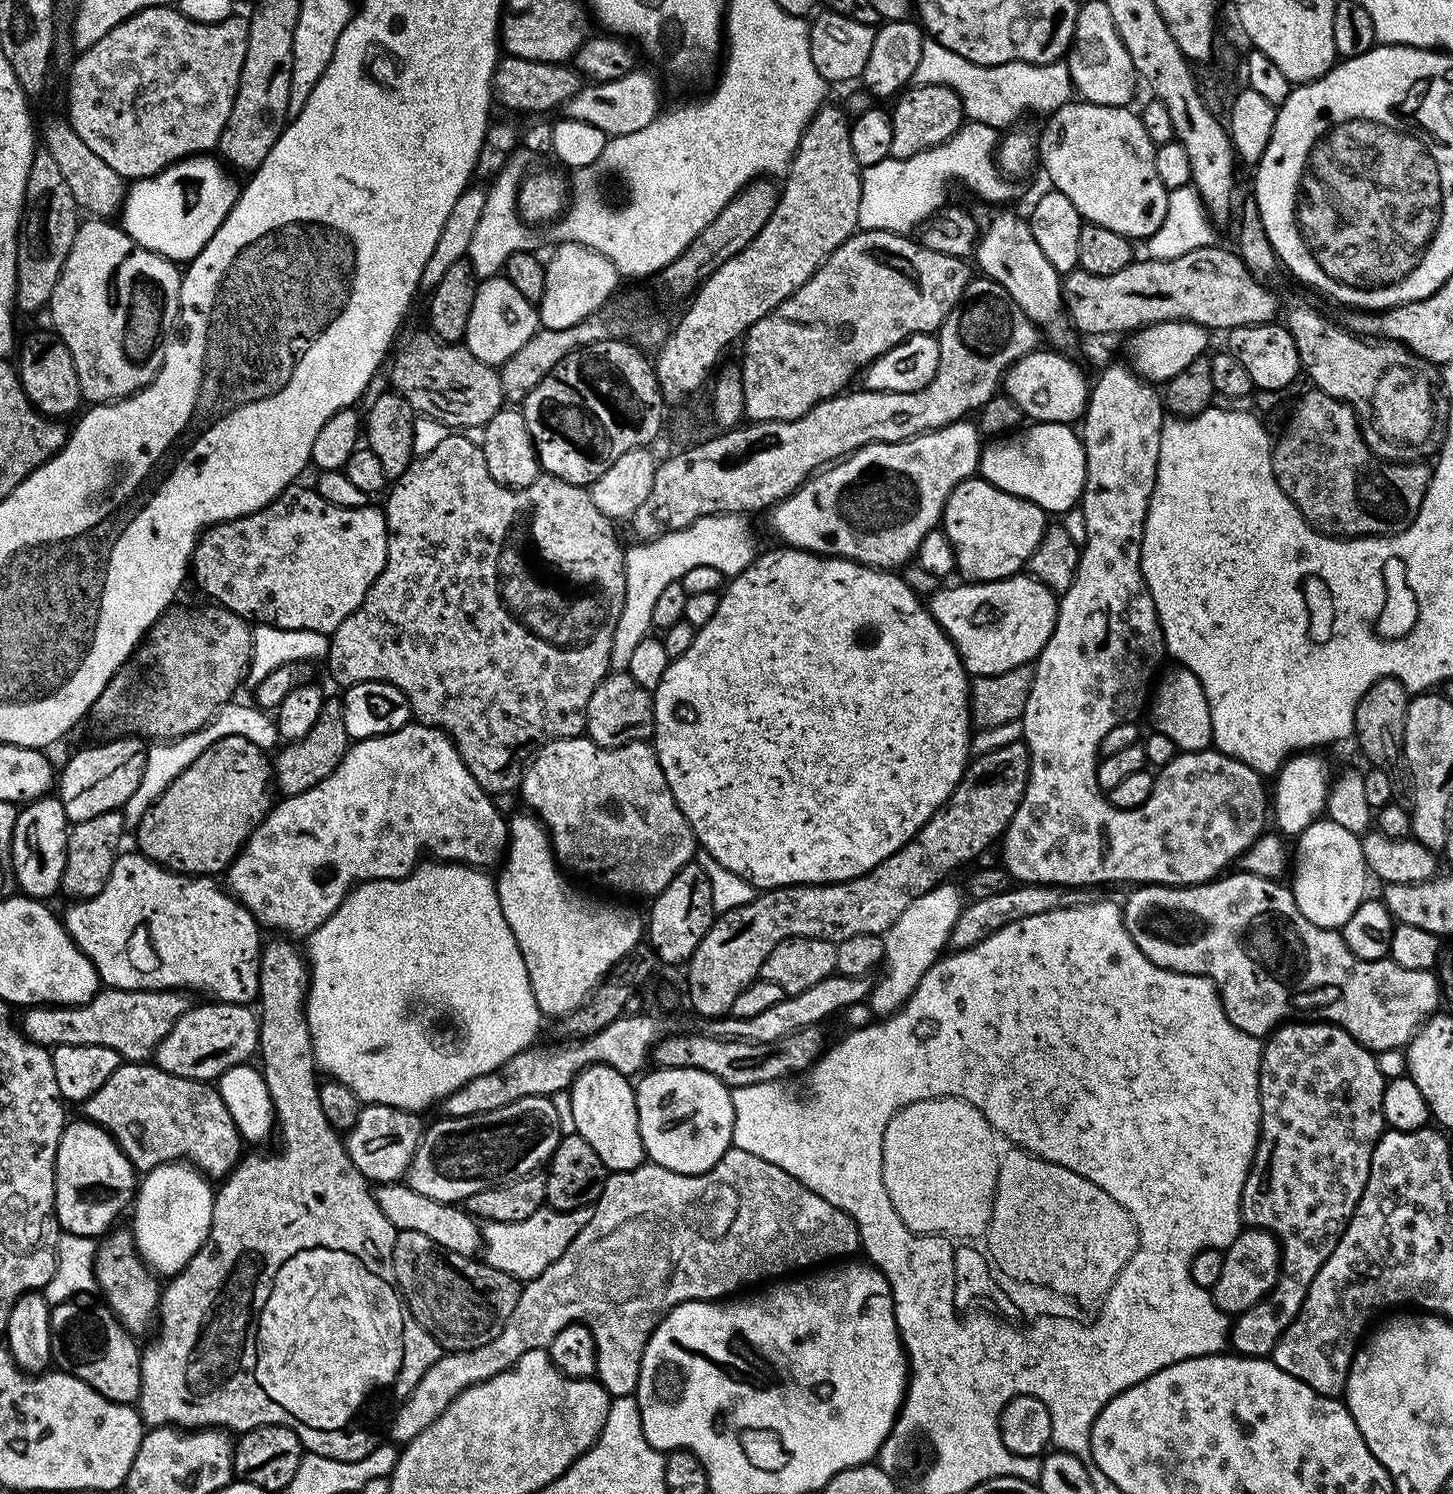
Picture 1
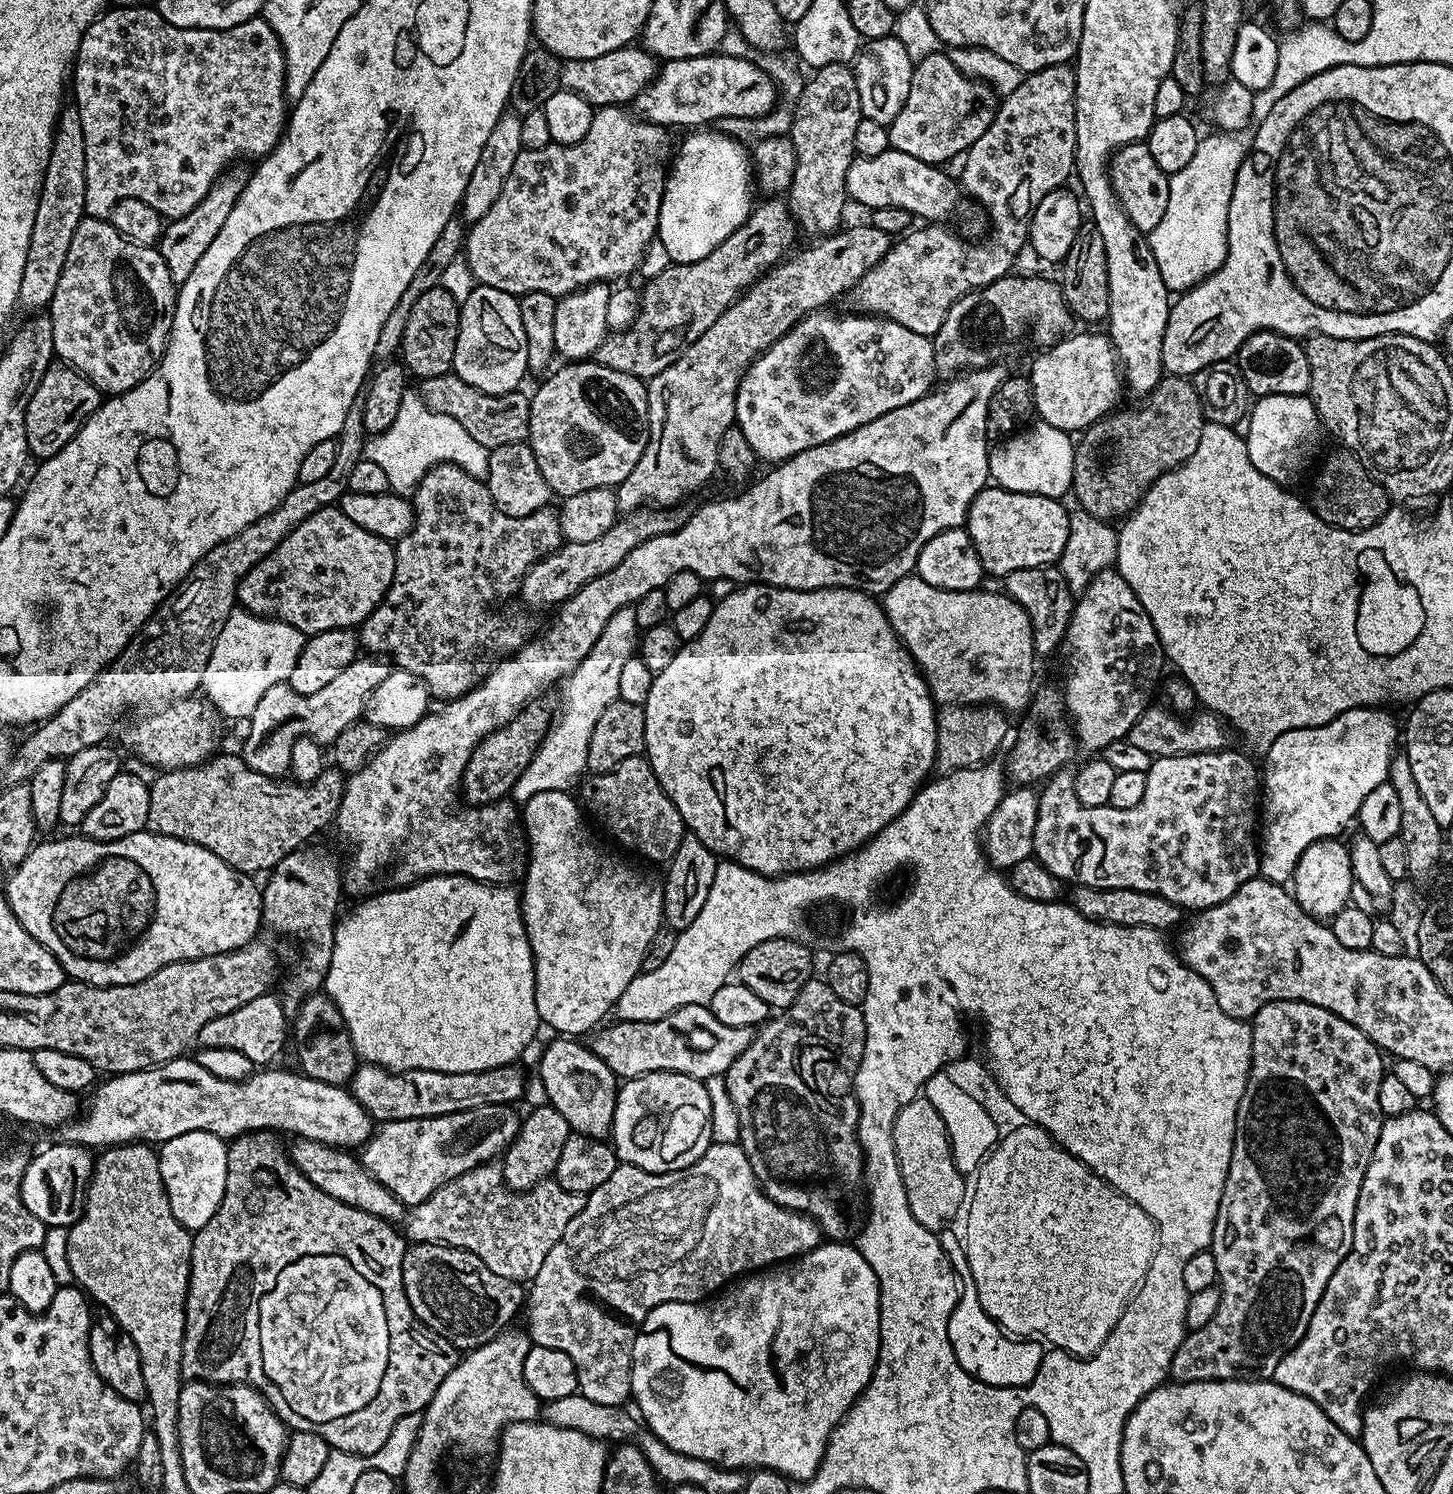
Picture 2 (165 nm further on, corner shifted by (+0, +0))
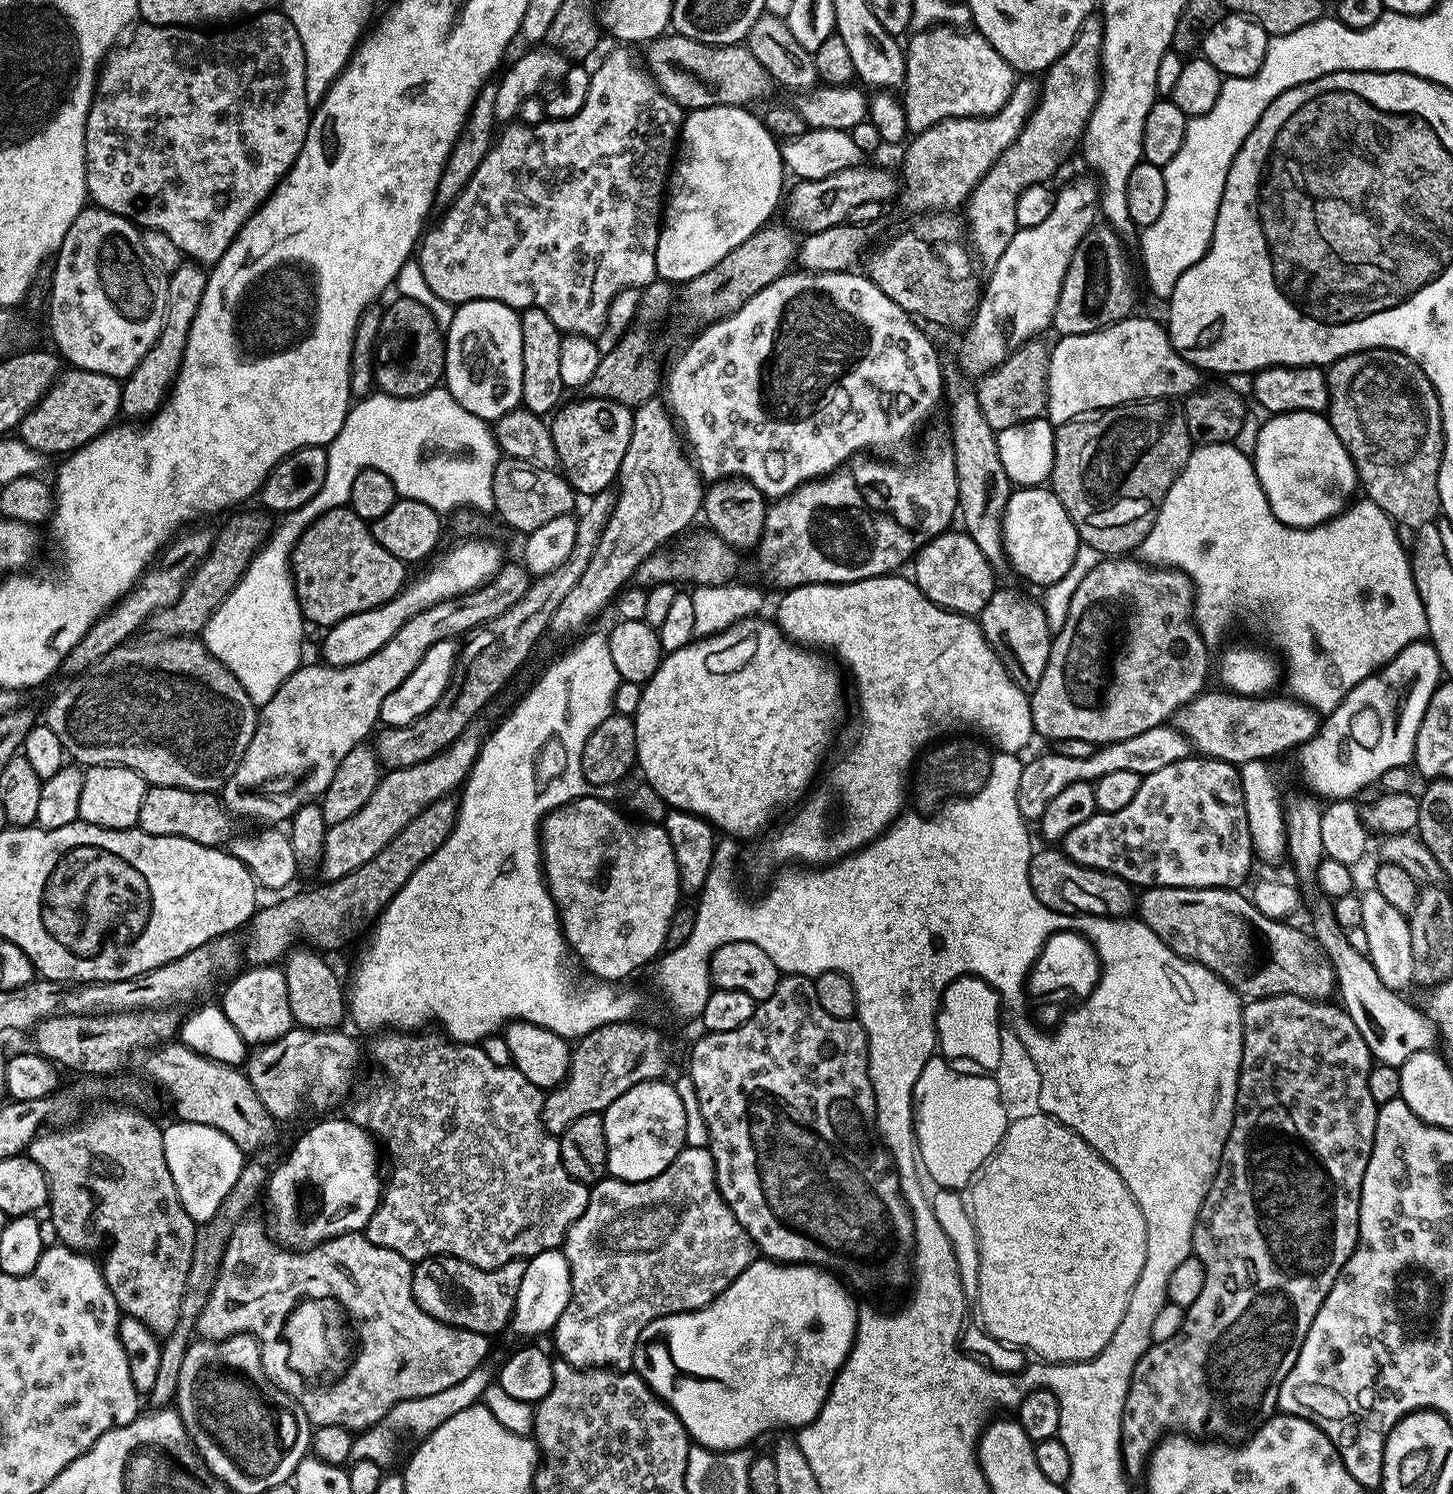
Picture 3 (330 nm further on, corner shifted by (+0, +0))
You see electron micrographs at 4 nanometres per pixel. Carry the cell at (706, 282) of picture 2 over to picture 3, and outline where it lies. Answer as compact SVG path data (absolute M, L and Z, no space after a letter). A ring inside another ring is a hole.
M861 166L859 168L847 168L846 170L838 170L838 174L830 174L826 178L818 178L817 180L800 180L791 188L786 196L786 204L788 200L788 220L787 223L793 229L799 230L801 233L821 232L822 230L830 230L834 226L843 224L848 221L850 214L862 203L878 202L884 204L888 200L897 199L898 193L901 191L902 184L892 172L887 172L884 168L868 168L869 166Z

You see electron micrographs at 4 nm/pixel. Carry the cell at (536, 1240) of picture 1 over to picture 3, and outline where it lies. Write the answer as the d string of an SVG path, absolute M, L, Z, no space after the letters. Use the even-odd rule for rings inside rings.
M420 1030L415 1034L380 1034L372 1044L372 1056L380 1063L384 1072L389 1072L388 1088L376 1088L368 1092L349 1112L347 1119L367 1130L377 1141L388 1140L388 1156L396 1160L392 1177L387 1177L380 1204L370 1218L366 1229L368 1241L374 1246L394 1250L409 1262L419 1262L429 1256L453 1256L470 1262L476 1268L500 1268L511 1260L531 1258L551 1248L559 1249L564 1243L570 1225L581 1216L588 1205L589 1185L578 1182L566 1174L560 1157L560 1141L553 1133L546 1131L540 1121L545 1093L526 1074L522 1074L511 1063L495 1064L480 1044L457 1044L443 1035Z

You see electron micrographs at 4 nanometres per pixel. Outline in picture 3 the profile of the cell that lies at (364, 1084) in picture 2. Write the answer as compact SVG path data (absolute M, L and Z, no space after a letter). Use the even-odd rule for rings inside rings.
M293 1026L280 1040L261 1044L247 1057L246 1075L262 1106L280 1122L294 1115L304 1100L324 1114L348 1092L348 1079L360 1060L360 1048L344 1030L315 1032Z

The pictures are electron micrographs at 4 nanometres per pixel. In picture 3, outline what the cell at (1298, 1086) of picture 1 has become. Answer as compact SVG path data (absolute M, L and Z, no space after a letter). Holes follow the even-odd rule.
M1282 994L1261 1000L1249 1000L1243 1005L1244 1063L1240 1067L1240 1077L1236 1087L1236 1113L1232 1119L1230 1134L1226 1138L1226 1146L1222 1150L1216 1177L1202 1202L1202 1210L1198 1210L1192 1235L1192 1255L1198 1258L1202 1270L1206 1270L1206 1282L1202 1285L1202 1294L1198 1294L1198 1302L1194 1302L1186 1309L1182 1326L1174 1334L1174 1338L1161 1344L1153 1344L1134 1366L1134 1374L1130 1378L1130 1390L1126 1394L1126 1406L1122 1410L1120 1435L1120 1456L1124 1459L1124 1470L1129 1477L1136 1476L1139 1472L1141 1475L1145 1471L1152 1449L1169 1434L1181 1432L1192 1438L1219 1438L1224 1442L1243 1442L1272 1417L1277 1411L1278 1390L1286 1374L1290 1374L1290 1370L1298 1362L1302 1342L1322 1302L1326 1302L1326 1294L1330 1294L1338 1274L1346 1266L1352 1251L1356 1249L1356 1239L1360 1233L1362 1178L1370 1162L1376 1129L1378 1106L1374 1098L1370 1098L1368 1085L1368 1075L1374 1067L1374 1061L1366 1041L1362 1039L1362 1034L1358 1034L1358 1026L1354 1026L1350 1014L1346 1014L1343 1007L1333 1004L1307 1000L1294 994ZM1272 1048L1280 1048L1280 1061L1277 1062L1273 1074L1264 1074L1263 1070L1258 1068L1258 1060L1255 1056L1268 1054Z

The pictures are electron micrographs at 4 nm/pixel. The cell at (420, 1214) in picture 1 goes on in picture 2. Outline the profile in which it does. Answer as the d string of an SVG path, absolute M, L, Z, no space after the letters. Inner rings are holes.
M299 1138L291 1141L290 1159L300 1173L307 1180L314 1182L322 1194L330 1194L330 1198L338 1198L338 1202L349 1204L351 1208L362 1210L366 1214L374 1214L379 1220L389 1222L400 1222L405 1219L406 1205L398 1199L393 1192L386 1190L378 1178L368 1173L359 1159L356 1160L351 1151L342 1148L331 1148L329 1144L323 1144L317 1140L301 1140Z

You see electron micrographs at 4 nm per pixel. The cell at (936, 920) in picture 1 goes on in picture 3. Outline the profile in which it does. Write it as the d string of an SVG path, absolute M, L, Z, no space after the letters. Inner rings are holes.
M1174 726L1151 728L1134 738L1105 744L1097 747L1096 752L1088 758L1068 758L1053 750L1048 750L1045 756L1036 756L1032 761L1029 759L1025 763L1016 791L1018 810L1023 814L1025 821L1039 822L1046 806L1050 806L1050 801L1061 790L1066 790L1070 782L1079 780L1095 782L1106 774L1114 774L1114 770L1130 770L1143 778L1149 776L1154 770L1162 770L1162 766L1170 766L1179 760L1187 760L1189 755L1188 739Z

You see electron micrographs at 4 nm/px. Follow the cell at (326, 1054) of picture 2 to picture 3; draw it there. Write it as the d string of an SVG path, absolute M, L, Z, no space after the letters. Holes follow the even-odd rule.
M296 946L282 961L286 998L290 1002L293 1025L315 1032L336 1030L346 1020L346 988L340 985L336 972L323 960L319 951L308 946Z

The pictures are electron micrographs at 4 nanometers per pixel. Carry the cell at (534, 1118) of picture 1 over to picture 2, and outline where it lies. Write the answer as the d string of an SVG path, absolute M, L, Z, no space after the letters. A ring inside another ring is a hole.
M507 1104L482 1106L474 1112L438 1118L390 1120L381 1123L372 1139L363 1145L362 1163L386 1190L406 1206L415 1206L430 1198L446 1182L495 1161L515 1140L520 1125L518 1116L516 1120Z

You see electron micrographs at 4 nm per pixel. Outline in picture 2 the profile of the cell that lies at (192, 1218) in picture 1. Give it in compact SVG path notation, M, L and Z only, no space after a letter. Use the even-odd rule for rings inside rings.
M187 1132L163 1141L158 1155L162 1182L170 1210L174 1210L174 1218L178 1218L178 1222L189 1230L206 1226L206 1222L214 1218L226 1190L228 1144L209 1132Z

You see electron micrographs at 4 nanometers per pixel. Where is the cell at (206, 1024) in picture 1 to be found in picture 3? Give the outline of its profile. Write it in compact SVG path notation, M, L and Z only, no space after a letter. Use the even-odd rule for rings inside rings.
M252 966L241 976L236 976L228 984L224 997L218 1000L218 1006L230 1018L234 1030L249 1046L270 1044L280 1040L293 1028L290 1002L286 998L284 970L280 966Z

